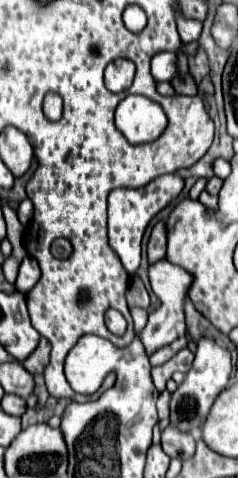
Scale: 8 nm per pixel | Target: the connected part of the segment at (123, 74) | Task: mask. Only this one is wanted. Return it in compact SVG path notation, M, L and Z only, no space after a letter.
M125 58L113 60L105 70L105 86L107 86L107 90L111 90L115 94L129 90L129 86L133 84L133 76L135 76L133 62L129 62Z

